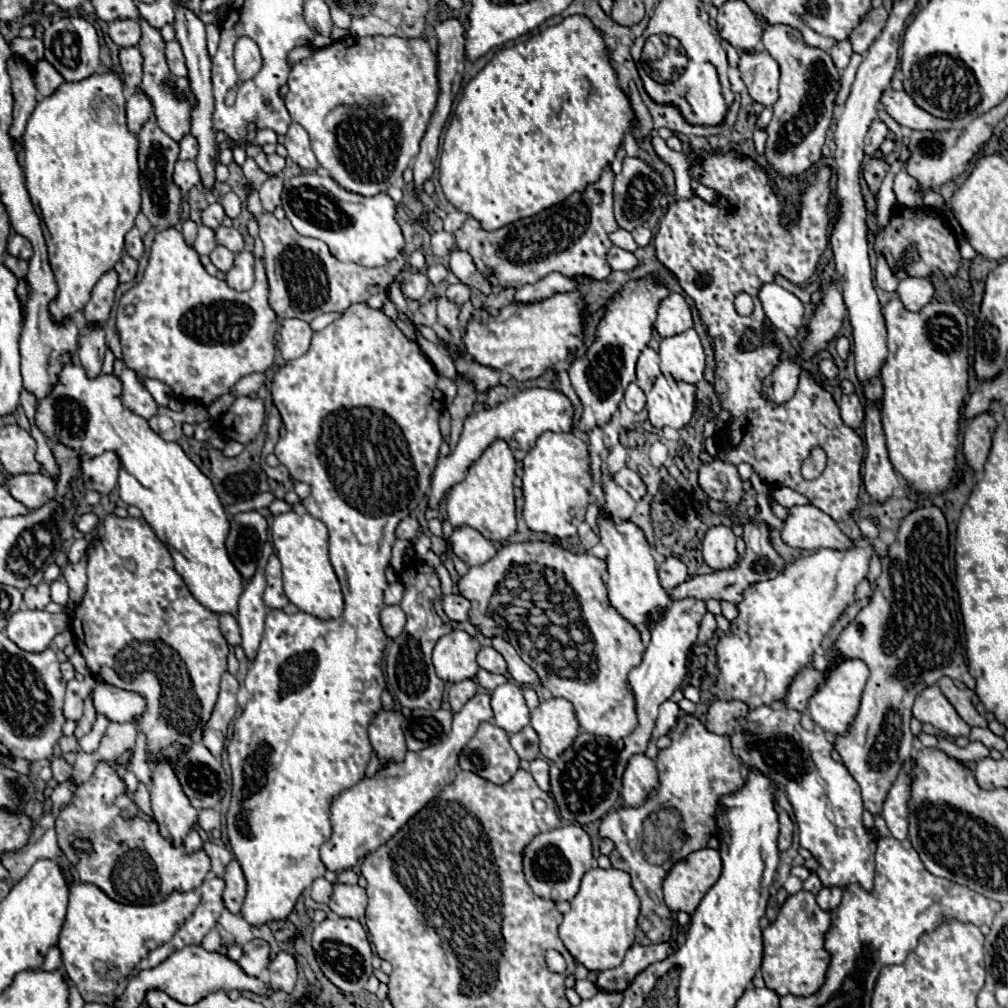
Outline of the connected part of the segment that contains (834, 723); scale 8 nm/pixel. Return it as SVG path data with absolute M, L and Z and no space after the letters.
M838 660L836 668L828 672L826 676L826 684L818 688L810 700L808 710L810 710L810 718L814 720L814 724L820 726L824 732L848 734L854 722L854 716L856 716L856 710L860 706L860 696L866 686L868 674L870 674L868 666L862 660Z

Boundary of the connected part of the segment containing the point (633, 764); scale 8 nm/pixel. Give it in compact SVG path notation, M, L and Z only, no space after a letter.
M636 754L628 760L622 776L622 800L624 806L642 806L652 790L658 790L658 772L654 760L644 754Z

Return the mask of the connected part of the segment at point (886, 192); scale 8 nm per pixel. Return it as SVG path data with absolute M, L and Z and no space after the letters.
M895 161L890 166L890 171L886 175L880 187L878 194L878 219L888 224L892 216L892 208L896 203L896 196L893 192L893 182L895 178L895 171L901 171L904 165L900 161Z

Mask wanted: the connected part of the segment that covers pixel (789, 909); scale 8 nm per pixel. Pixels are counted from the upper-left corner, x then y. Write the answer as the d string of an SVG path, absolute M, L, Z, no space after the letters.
M800 890L786 898L776 922L764 930L762 976L770 990L774 990L778 996L810 996L820 990L820 986L826 982L826 970L830 966L830 954L824 948L828 926L832 926L830 912L816 904L812 892Z

